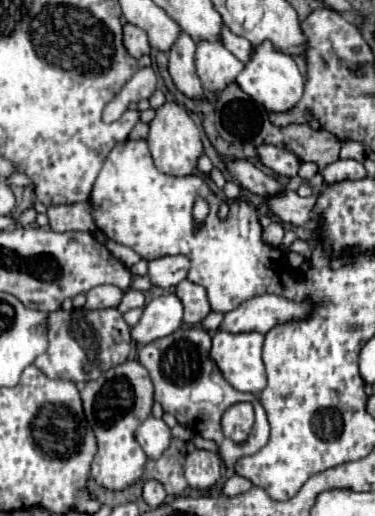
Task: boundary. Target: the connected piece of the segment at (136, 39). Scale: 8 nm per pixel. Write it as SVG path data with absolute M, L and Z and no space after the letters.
M132 24L124 26L124 46L136 60L144 54L150 54L150 44L148 44L146 32Z

